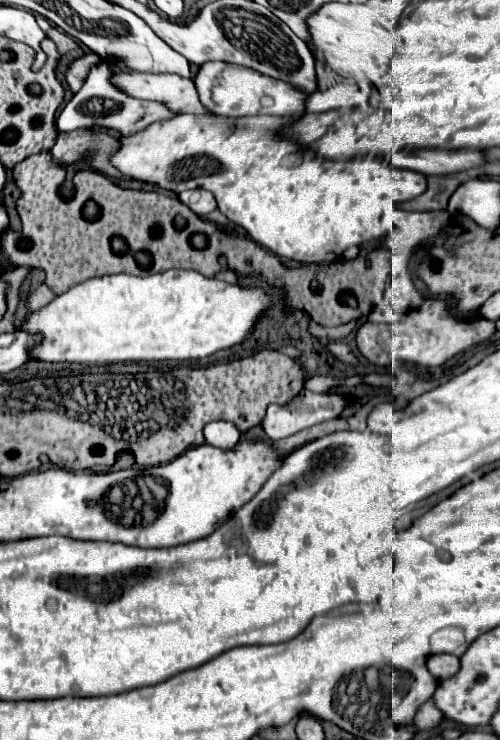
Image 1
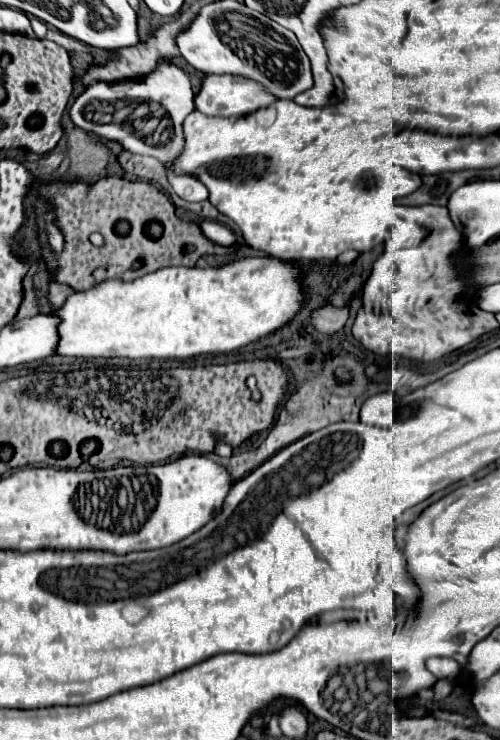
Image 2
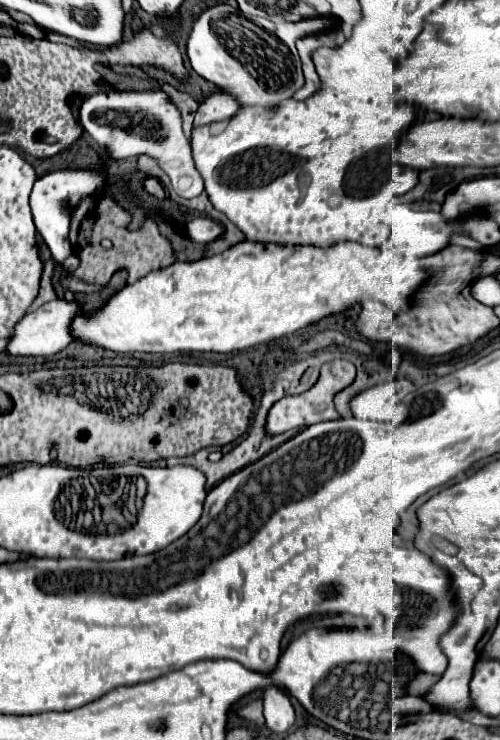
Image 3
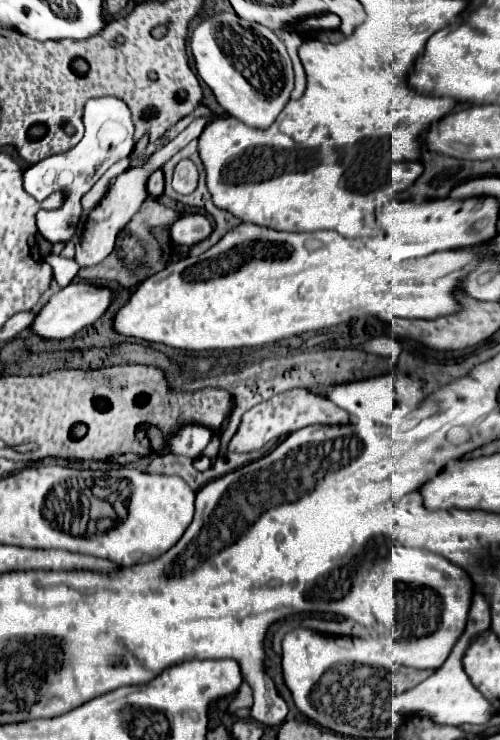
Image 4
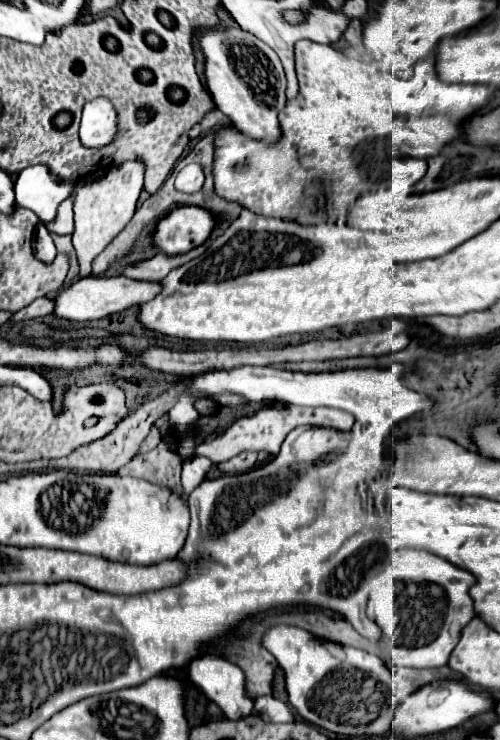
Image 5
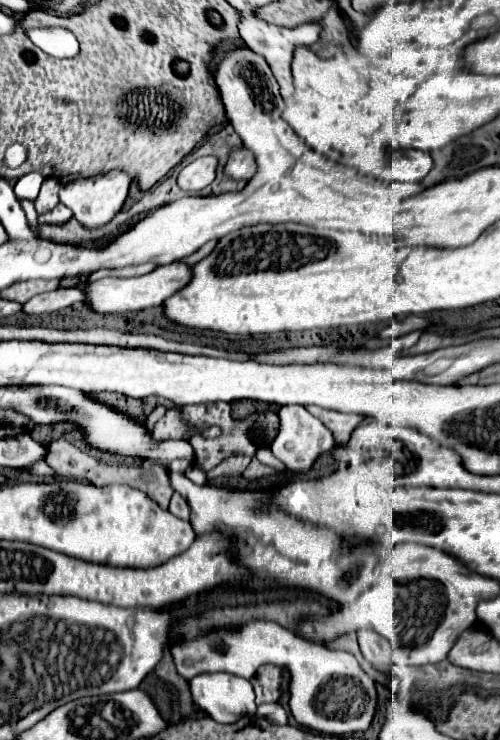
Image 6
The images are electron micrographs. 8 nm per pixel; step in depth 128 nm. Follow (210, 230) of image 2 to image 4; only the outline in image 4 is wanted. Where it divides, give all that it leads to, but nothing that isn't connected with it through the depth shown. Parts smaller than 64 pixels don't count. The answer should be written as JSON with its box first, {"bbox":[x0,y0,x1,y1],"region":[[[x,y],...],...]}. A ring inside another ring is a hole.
{"bbox":[170,214,208,246],"region":[[[204,214],[182,216],[172,228],[170,238],[182,246],[194,246],[208,238],[208,218]]]}

